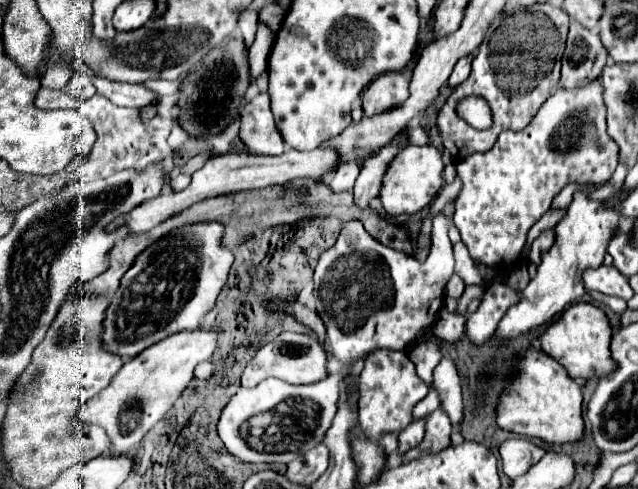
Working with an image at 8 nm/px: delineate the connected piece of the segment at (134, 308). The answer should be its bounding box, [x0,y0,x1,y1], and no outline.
[101,226,233,356]

